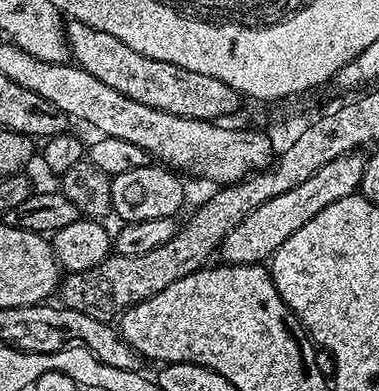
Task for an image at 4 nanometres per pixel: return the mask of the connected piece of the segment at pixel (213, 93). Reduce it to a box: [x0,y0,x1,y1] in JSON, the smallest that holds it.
[65,19,239,122]

